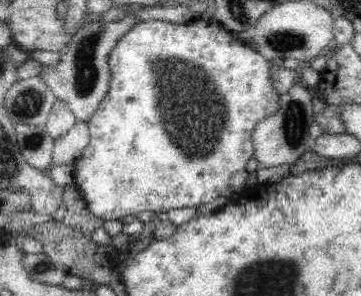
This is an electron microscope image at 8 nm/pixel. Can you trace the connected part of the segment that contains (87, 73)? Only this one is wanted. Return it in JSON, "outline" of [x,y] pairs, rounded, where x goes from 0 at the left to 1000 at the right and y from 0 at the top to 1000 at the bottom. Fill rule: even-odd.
{"outline":[[[357,61],[335,74],[302,74],[280,108],[274,108],[274,81],[241,88],[219,101],[197,132],[191,169],[172,182],[175,203],[147,223],[152,236],[144,250],[150,253],[136,253],[136,247],[125,253],[125,240],[136,243],[139,230],[108,216],[114,240],[105,240],[97,257],[136,294],[155,334],[186,348],[211,409],[244,416],[263,372],[271,372],[274,345],[294,331],[296,297],[302,297],[296,284],[305,277],[299,189],[316,169],[330,128],[341,125],[357,95],[366,95]]]}

